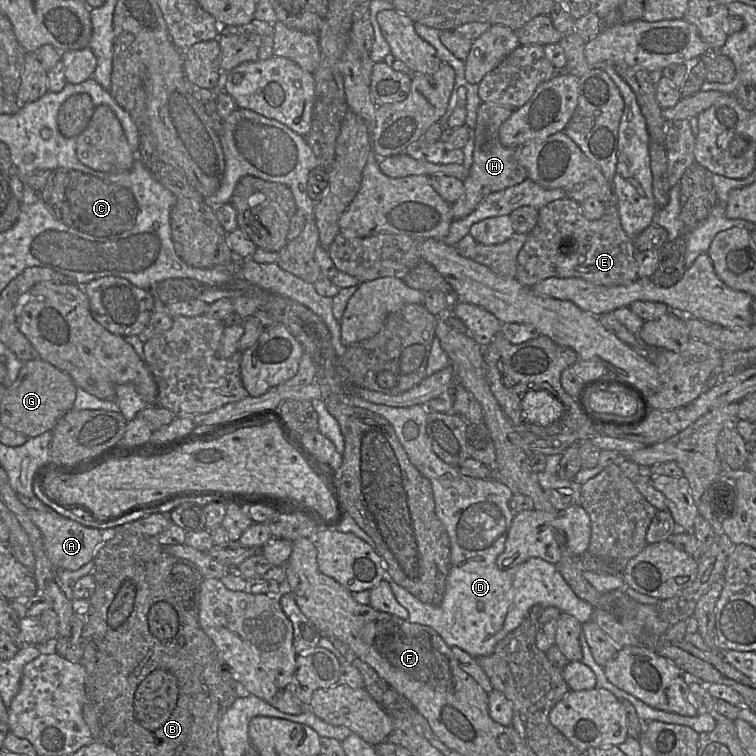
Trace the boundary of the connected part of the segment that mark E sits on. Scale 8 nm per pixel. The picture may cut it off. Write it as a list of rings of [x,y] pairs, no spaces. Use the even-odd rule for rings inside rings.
[[[569,197],[552,201],[538,210],[537,223],[527,234],[517,256],[516,279],[527,287],[533,287],[549,277],[577,277],[603,286],[625,285],[639,278],[635,247],[622,228],[616,202],[607,203],[605,213],[597,220],[588,220],[581,212],[580,204]]]

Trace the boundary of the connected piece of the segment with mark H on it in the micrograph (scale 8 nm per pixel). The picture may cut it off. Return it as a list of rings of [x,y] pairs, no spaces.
[[[482,102],[477,110],[473,128],[473,162],[464,183],[464,194],[451,205],[452,221],[463,219],[472,213],[478,204],[489,194],[515,186],[528,178],[526,169],[515,158],[513,147],[505,147],[499,140],[500,126],[512,115],[515,109],[494,103]]]

